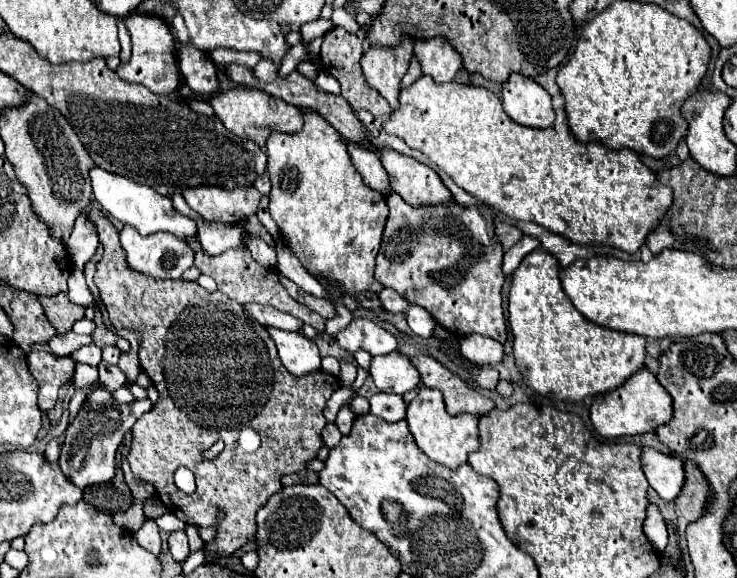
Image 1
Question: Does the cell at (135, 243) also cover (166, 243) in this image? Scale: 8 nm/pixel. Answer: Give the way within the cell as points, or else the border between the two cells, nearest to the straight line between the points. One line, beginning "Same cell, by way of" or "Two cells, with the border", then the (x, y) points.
Same cell, by way of (151, 241)

